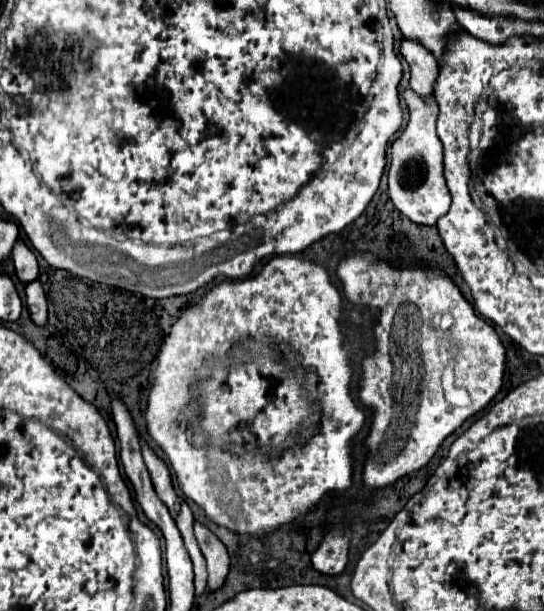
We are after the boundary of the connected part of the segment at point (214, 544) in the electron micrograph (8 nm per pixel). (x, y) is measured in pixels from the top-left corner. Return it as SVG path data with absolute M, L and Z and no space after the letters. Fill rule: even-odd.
M195 523L195 537L199 543L199 549L207 561L207 589L209 593L223 587L227 573L229 573L229 555L225 545L201 523Z

